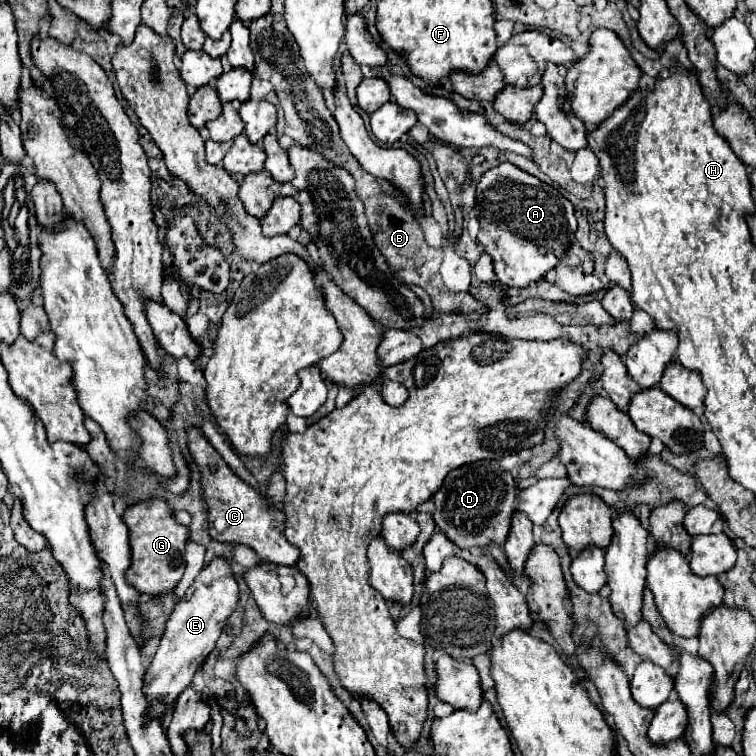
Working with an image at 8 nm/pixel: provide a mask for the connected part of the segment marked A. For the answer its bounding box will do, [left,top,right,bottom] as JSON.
[475,162,577,288]

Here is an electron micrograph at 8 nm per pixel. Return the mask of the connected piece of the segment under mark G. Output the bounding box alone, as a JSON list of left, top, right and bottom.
[123,498,187,596]

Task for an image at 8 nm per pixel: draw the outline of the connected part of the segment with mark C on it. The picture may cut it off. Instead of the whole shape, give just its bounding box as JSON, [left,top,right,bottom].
[187,426,299,566]

